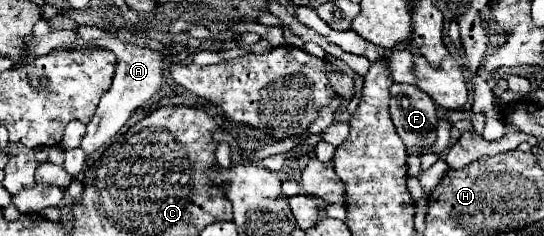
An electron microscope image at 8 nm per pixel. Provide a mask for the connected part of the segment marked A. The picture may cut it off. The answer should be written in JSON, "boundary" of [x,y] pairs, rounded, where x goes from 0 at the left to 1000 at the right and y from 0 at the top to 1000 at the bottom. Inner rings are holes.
{"boundary":[[[142,110],[138,119],[142,144],[149,153],[149,169],[164,195],[182,195],[182,203],[197,203],[215,237],[215,280],[211,280],[211,322],[208,322],[208,356],[200,373],[200,390],[186,415],[186,441],[178,449],[175,492],[167,500],[167,517],[160,525],[160,568],[153,576],[149,627],[156,653],[171,653],[178,627],[186,627],[189,610],[197,610],[222,542],[226,525],[237,508],[237,492],[259,449],[267,441],[281,398],[289,398],[296,381],[300,356],[300,297],[303,297],[303,237],[296,220],[278,220],[267,203],[256,203],[241,178],[222,178],[215,161],[204,161],[193,127],[175,119],[175,110]]]}

